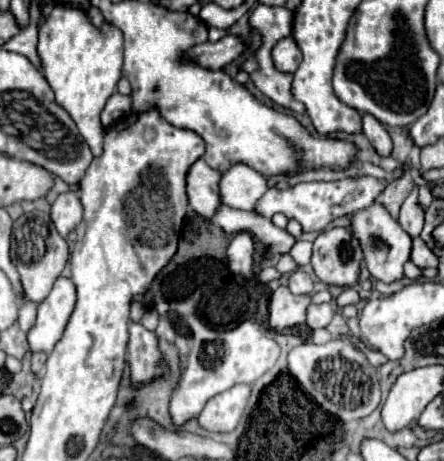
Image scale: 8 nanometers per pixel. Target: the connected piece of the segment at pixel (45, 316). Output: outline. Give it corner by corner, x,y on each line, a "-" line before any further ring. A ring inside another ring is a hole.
58,278
42,304
38,306
38,316
28,332
30,352
50,354
54,344
60,340
72,310
76,304
76,286
70,278

